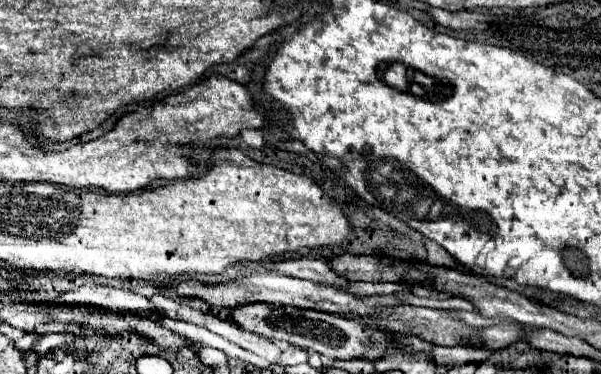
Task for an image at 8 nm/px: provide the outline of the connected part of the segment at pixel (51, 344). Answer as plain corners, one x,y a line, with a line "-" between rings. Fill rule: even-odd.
71,333
41,335
38,343
32,348
32,351
39,356
43,356
47,351
53,348
66,343
71,343
73,339
74,335

